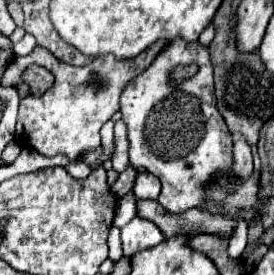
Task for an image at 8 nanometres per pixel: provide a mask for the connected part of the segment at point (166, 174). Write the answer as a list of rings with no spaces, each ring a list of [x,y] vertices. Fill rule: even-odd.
[[[172,39],[154,63],[140,73],[120,97],[122,121],[128,127],[130,163],[146,167],[162,183],[158,203],[170,213],[184,213],[192,207],[206,207],[206,183],[232,165],[232,135],[216,109],[212,63],[208,47]],[[198,63],[200,71],[182,85],[170,85],[168,73],[176,65]]]

